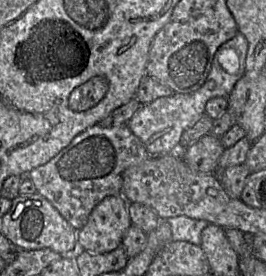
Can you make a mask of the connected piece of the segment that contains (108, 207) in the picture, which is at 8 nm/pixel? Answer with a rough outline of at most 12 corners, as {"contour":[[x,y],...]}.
{"contour":[[121,194],[99,202],[77,230],[92,254],[118,248],[132,224]]}

